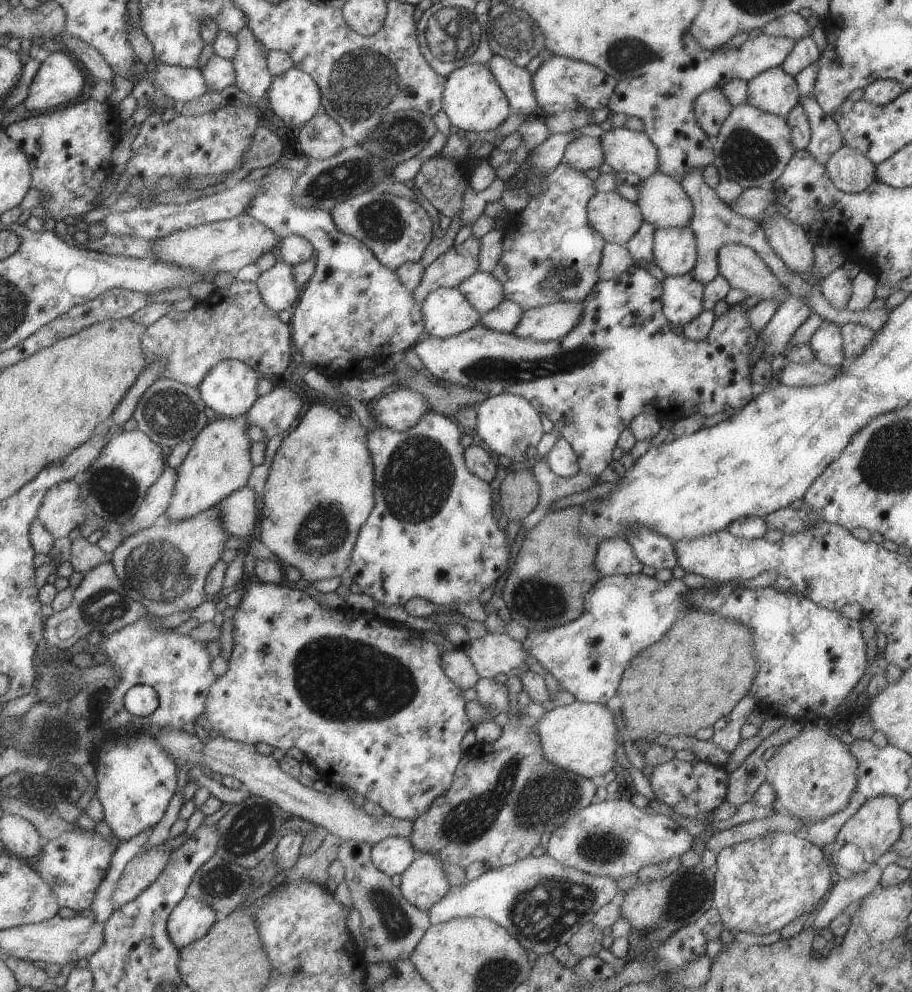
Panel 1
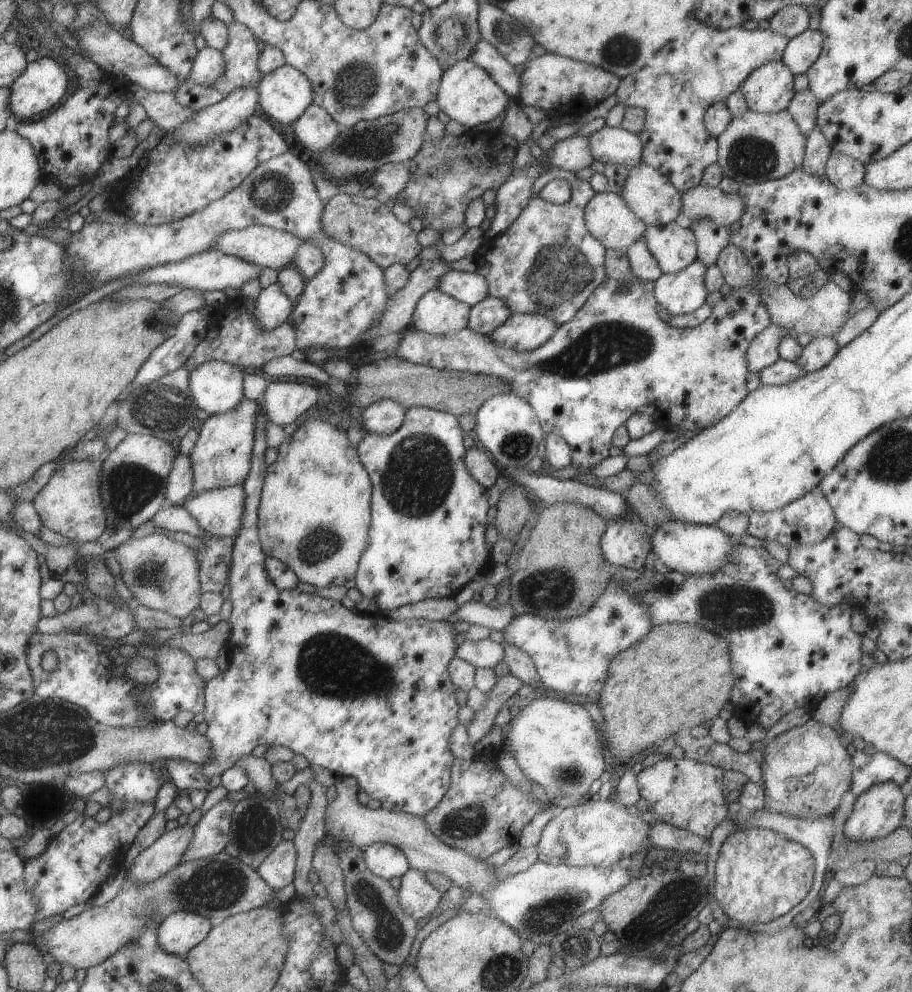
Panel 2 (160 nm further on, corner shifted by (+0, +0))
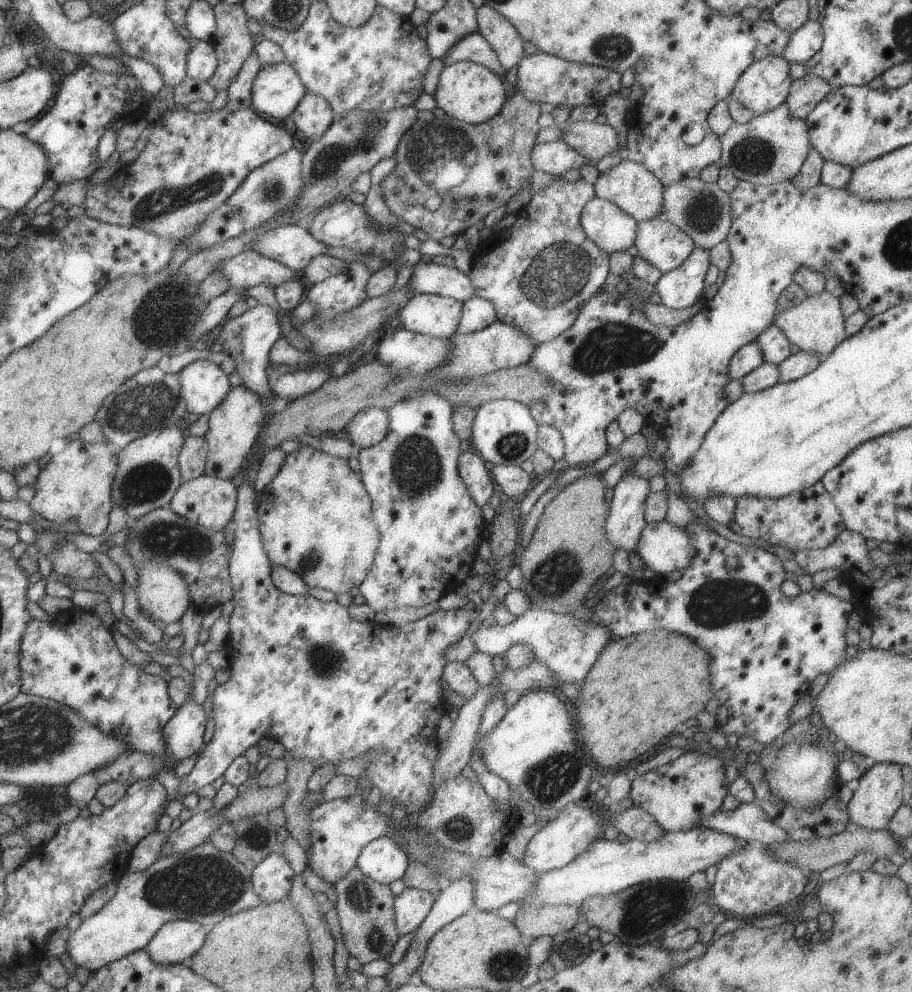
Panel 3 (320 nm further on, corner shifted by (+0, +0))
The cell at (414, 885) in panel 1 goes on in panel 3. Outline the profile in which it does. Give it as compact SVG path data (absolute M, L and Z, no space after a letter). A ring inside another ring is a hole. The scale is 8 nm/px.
M407 888L393 899L395 928L399 937L413 932L431 910L434 897L430 892Z

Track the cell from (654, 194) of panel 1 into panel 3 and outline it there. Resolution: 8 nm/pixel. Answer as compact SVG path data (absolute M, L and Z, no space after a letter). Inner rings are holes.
M622 159L605 172L598 173L592 184L595 197L615 204L636 222L659 217L662 201L662 184L642 164Z

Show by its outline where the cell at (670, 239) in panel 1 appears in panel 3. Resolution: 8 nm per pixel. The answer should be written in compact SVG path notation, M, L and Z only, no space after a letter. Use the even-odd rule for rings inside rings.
M655 216L636 223L636 256L659 272L673 270L695 248L687 234L664 218Z

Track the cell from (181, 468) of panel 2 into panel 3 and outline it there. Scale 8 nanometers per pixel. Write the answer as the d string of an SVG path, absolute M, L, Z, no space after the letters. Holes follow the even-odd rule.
M190 434L184 438L177 457L182 482L204 474L206 454L207 443L204 437Z

